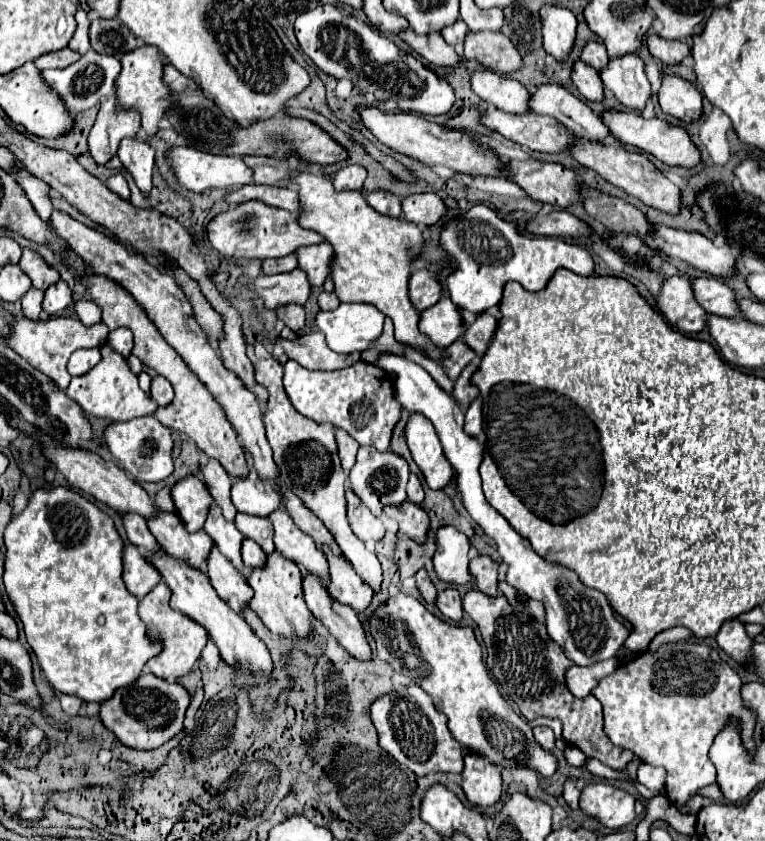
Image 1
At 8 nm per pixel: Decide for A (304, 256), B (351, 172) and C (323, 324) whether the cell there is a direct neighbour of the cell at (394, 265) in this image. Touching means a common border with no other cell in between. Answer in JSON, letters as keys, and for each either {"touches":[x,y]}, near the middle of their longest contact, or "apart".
{"A":{"touches":[332,255]},"B":{"touches":[344,190]},"C":{"touches":[368,303]}}

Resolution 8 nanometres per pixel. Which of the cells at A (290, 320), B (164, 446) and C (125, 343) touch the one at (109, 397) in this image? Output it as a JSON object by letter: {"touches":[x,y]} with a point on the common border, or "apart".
{"A":"apart","B":{"touches":[131,419]},"C":{"touches":[115,351]}}

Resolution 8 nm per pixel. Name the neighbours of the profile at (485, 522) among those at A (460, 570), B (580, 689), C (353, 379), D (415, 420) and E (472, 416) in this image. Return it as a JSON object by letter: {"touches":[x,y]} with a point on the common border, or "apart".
{"A":"apart","B":{"touches":[594,663]},"C":{"touches":[396,400]},"D":{"touches":[437,436]},"E":{"touches":[467,433]}}

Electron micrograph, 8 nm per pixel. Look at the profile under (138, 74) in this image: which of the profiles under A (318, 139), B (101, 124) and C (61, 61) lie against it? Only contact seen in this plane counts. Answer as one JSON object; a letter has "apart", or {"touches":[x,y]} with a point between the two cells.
{"A":{"touches":[169,90]},"B":{"touches":[128,108]},"C":"apart"}

